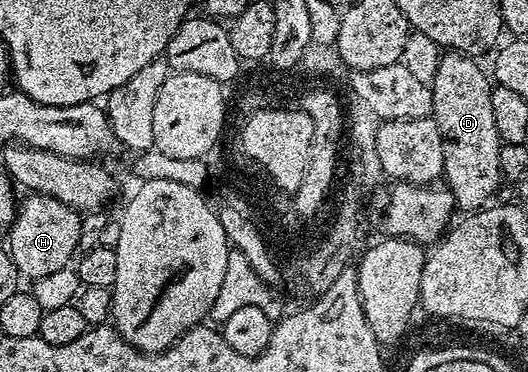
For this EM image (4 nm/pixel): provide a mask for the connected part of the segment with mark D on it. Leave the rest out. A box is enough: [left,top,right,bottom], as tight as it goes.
[430,52,502,211]

